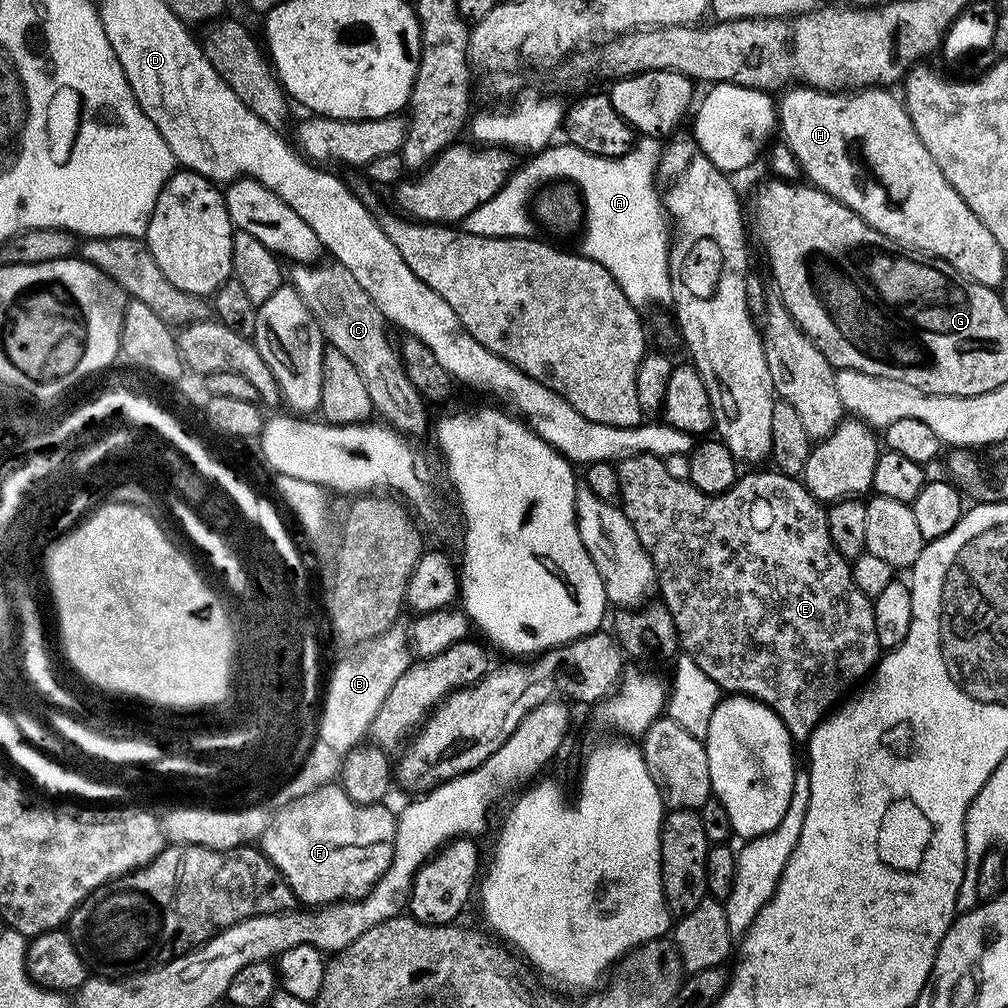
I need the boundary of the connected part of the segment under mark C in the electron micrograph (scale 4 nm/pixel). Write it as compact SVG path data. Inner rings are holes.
M300 262L290 272L291 287L306 302L314 314L325 341L334 349L342 351L362 375L369 391L373 411L389 427L402 434L416 434L425 430L428 424L427 403L415 386L406 378L399 353L392 346L386 334L388 322L378 306L358 286L358 278L346 270L346 266L335 262Z

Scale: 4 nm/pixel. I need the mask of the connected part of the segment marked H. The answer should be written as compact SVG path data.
M807 86L789 87L780 100L783 143L788 144L796 156L799 171L804 176L808 175L805 177L815 187L843 202L881 234L914 248L917 252L945 260L967 280L973 280L987 288L999 289L1006 278L1006 254L998 246L994 234L982 226L978 214L966 206L962 194L958 194L958 190L946 182L946 174L938 170L938 162L934 162L934 158L930 158L930 150L922 146L922 138L918 138L907 108L888 92L891 91L880 86L835 92L821 92L818 88Z

